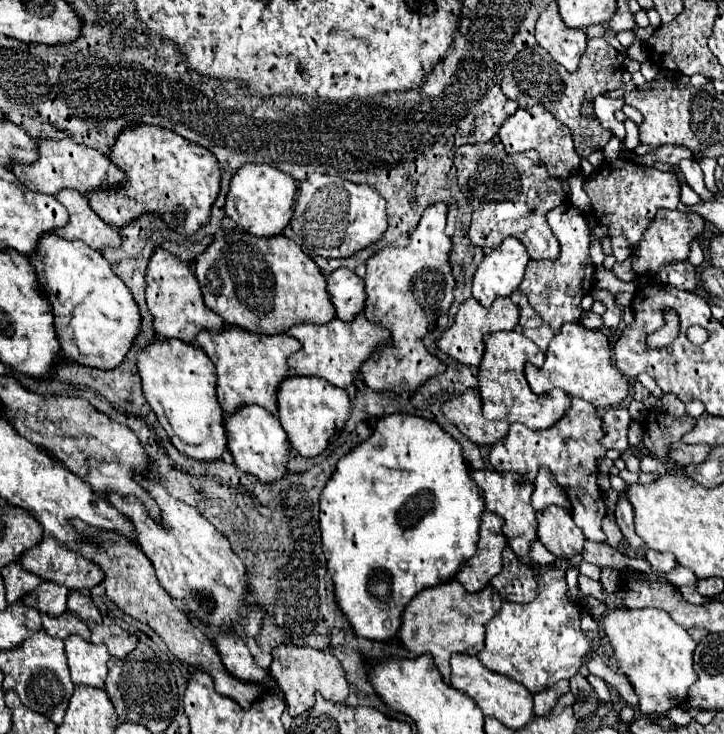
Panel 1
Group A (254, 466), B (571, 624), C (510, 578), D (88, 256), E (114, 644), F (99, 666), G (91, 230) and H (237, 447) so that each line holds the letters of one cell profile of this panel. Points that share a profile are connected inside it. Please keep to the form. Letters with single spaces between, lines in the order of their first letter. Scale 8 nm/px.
A H
B
C
D
E
F
G

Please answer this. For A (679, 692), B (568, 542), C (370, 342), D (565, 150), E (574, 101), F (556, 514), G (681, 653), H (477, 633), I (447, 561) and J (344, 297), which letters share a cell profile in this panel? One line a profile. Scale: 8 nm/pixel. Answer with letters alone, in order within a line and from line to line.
A G
B F
C
D
E
H
I
J

